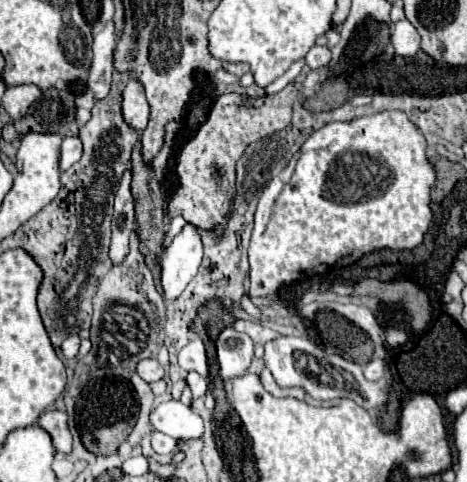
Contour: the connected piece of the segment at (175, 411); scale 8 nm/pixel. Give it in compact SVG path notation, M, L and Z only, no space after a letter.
M170 400L160 404L150 414L152 428L176 440L198 440L204 434L204 422L182 402Z

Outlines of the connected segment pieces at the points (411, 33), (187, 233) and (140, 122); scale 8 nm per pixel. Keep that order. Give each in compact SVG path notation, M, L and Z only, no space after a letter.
M408 20L394 24L390 42L392 42L396 54L400 54L400 56L416 56L416 52L420 50L420 34Z
M186 224L178 236L172 238L162 256L162 286L164 300L176 300L188 282L196 276L202 262L202 238L194 224Z
M130 78L124 90L124 100L122 100L122 112L126 122L130 122L130 126L134 126L138 132L142 132L148 124L148 116L150 116L150 106L144 94L144 86L136 80Z

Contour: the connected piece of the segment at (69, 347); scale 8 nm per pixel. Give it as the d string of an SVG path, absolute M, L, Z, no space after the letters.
M74 334L74 336L70 336L70 338L66 338L64 342L62 342L62 354L64 354L64 358L74 358L76 354L78 354L78 348L80 348L80 338Z

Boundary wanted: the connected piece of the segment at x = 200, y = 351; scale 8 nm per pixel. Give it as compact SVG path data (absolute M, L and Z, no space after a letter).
M194 336L190 340L190 344L186 344L180 354L178 354L178 362L184 370L194 370L198 372L200 376L208 376L208 356L206 356L206 350L204 350L204 342Z

